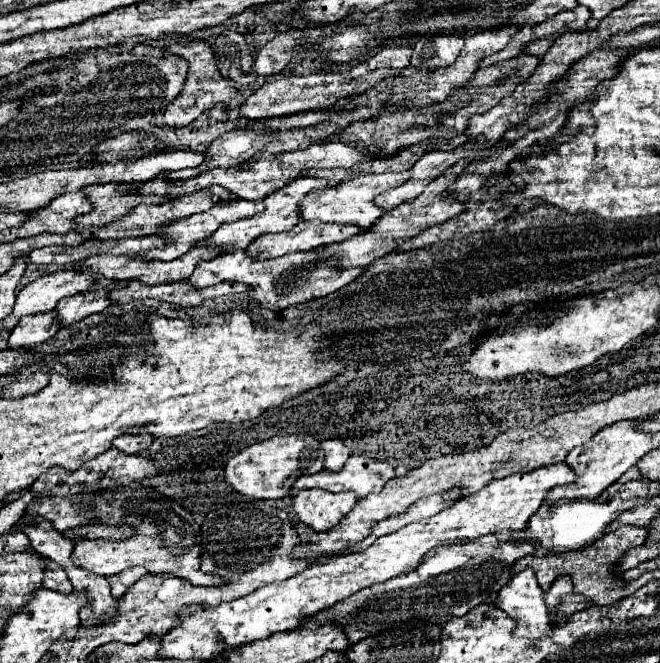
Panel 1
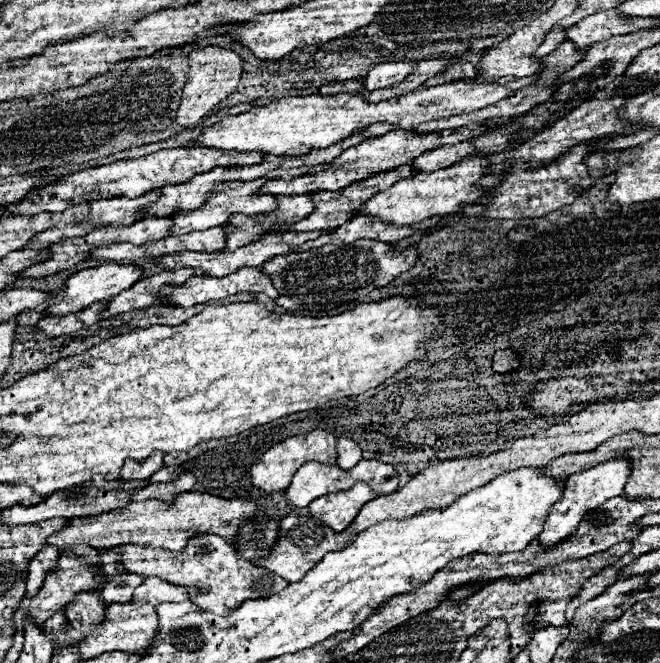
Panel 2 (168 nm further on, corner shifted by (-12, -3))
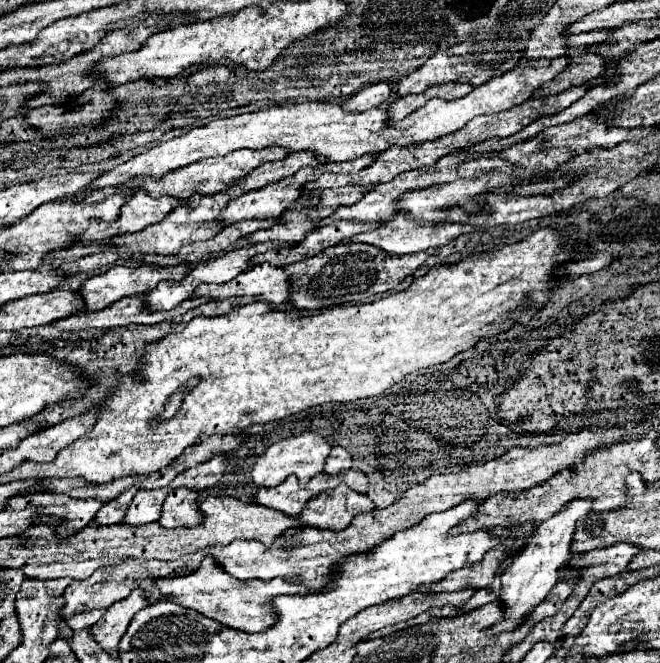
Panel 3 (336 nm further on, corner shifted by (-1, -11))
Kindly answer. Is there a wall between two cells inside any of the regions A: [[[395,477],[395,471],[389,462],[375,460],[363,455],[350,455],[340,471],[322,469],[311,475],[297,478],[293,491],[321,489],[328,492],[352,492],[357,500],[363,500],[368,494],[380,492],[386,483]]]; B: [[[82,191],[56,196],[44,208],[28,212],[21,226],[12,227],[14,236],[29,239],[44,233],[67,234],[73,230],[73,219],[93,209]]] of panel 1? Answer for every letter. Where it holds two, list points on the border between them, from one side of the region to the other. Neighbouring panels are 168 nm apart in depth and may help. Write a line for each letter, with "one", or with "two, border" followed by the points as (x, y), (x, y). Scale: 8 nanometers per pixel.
A: one
B: one

